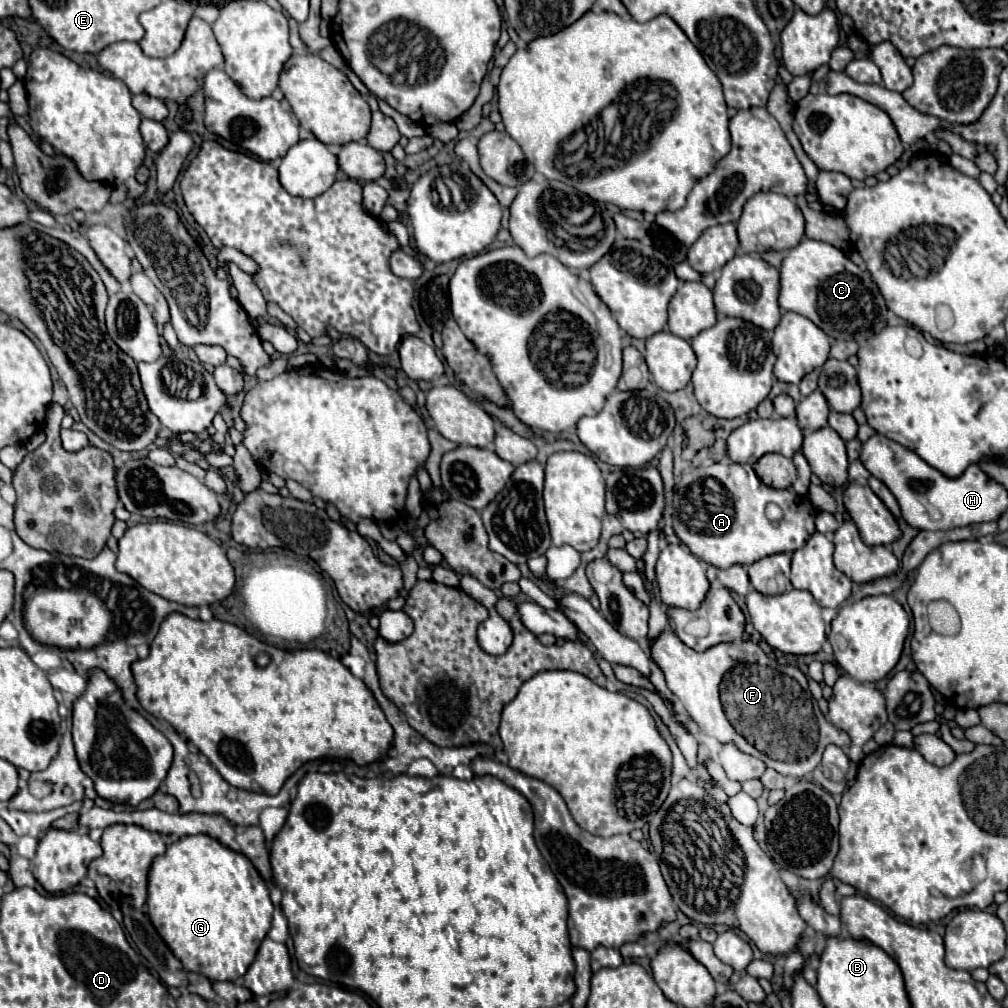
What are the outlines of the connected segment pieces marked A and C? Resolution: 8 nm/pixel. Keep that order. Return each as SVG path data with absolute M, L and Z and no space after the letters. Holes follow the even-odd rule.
M711 464L681 474L673 494L673 530L689 550L717 566L729 568L733 564L749 566L765 556L779 552L795 552L815 532L815 508L807 496L801 502L793 490L775 490L763 486L753 492L747 480L747 472L739 464ZM775 502L783 510L779 522L771 522L765 516L765 506Z
M803 238L791 248L779 268L781 292L779 306L797 312L817 324L833 340L867 342L887 326L887 304L879 294L879 286L867 270L861 270L839 248Z

